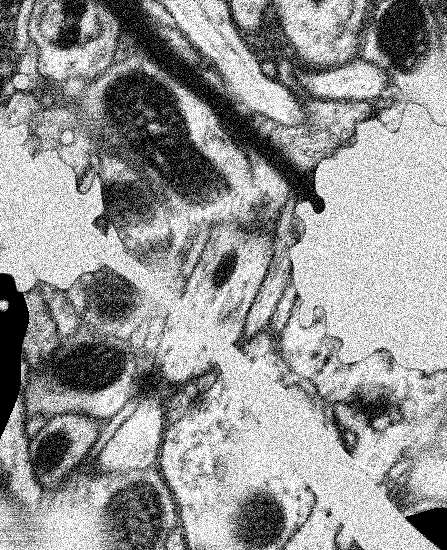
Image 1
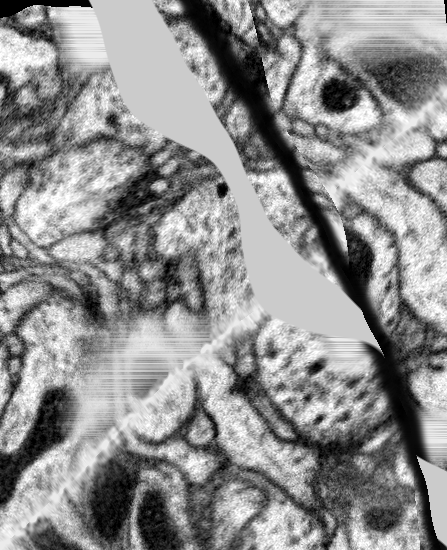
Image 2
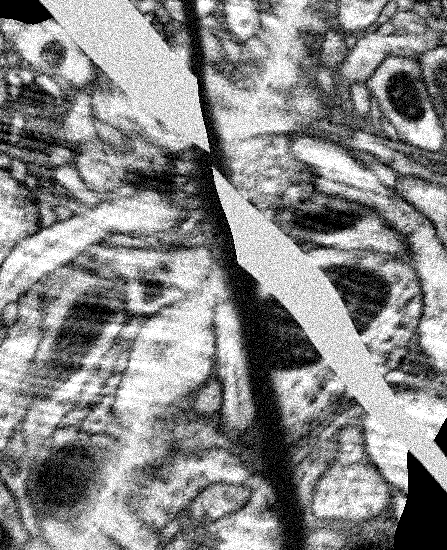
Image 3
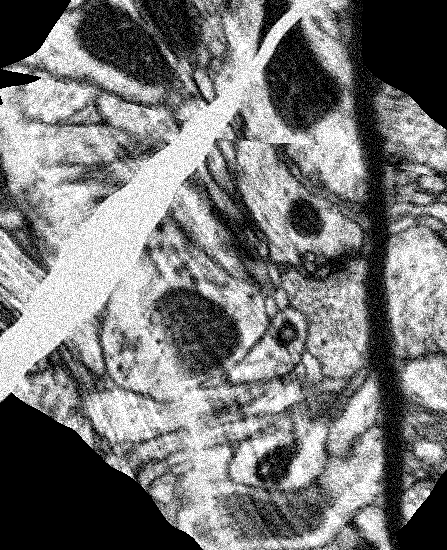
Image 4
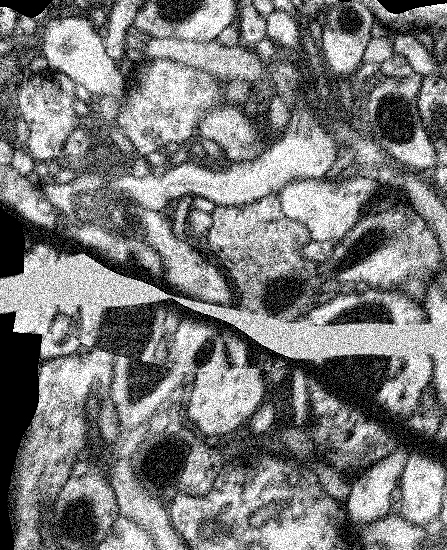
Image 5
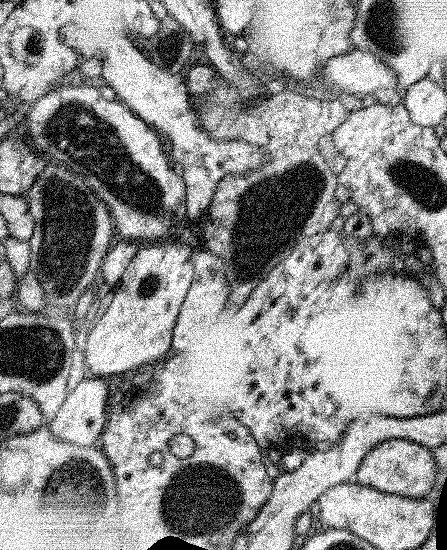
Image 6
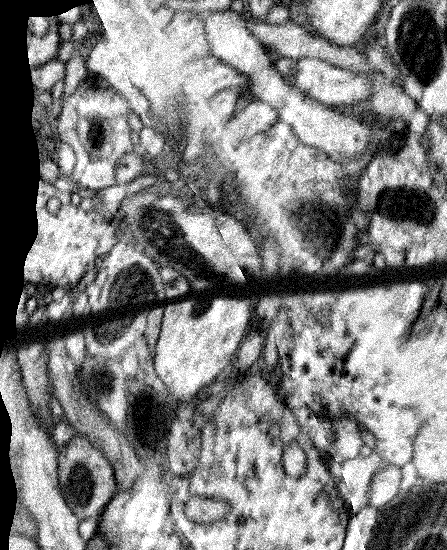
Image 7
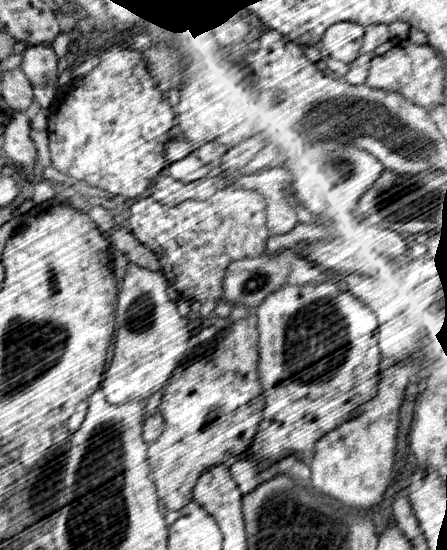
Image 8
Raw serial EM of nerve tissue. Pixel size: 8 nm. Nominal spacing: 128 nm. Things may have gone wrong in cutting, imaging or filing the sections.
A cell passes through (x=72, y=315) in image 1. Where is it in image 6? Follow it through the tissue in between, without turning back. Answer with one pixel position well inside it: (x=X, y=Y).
(x=0, y=280)

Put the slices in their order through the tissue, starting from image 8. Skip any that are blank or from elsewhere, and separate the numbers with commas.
8, 4, 2, 3, 5, 7, 1, 6

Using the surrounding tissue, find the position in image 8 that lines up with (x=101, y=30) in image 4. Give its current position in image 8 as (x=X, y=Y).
(x=98, y=529)

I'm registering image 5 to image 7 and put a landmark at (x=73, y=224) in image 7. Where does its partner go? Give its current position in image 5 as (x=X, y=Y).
(x=24, y=201)

